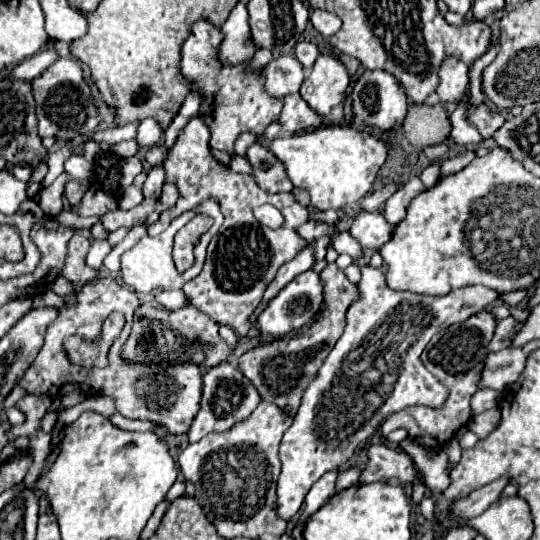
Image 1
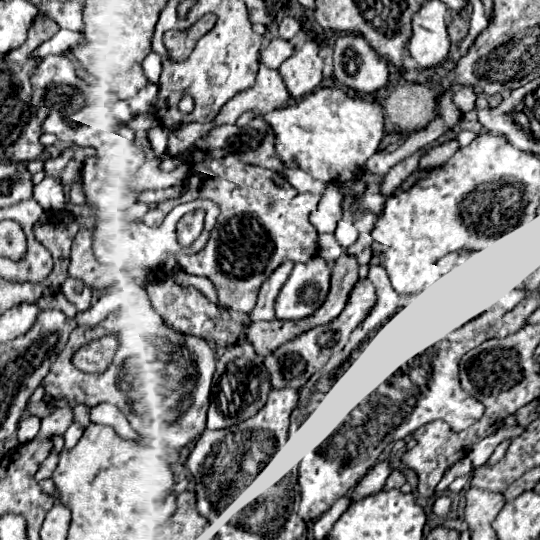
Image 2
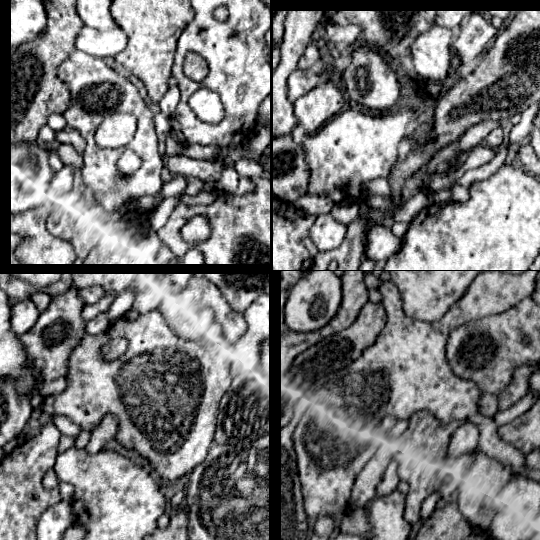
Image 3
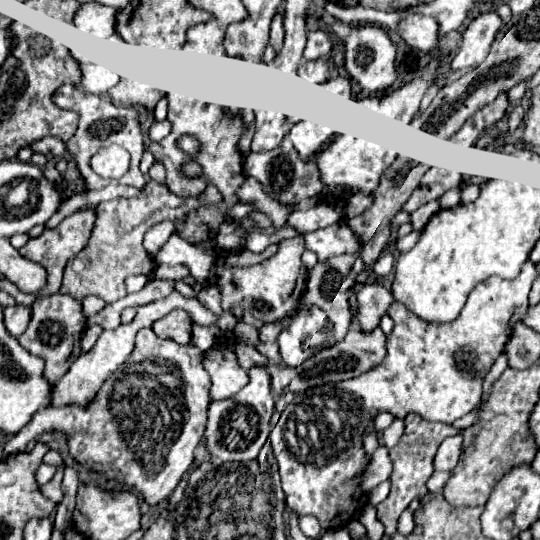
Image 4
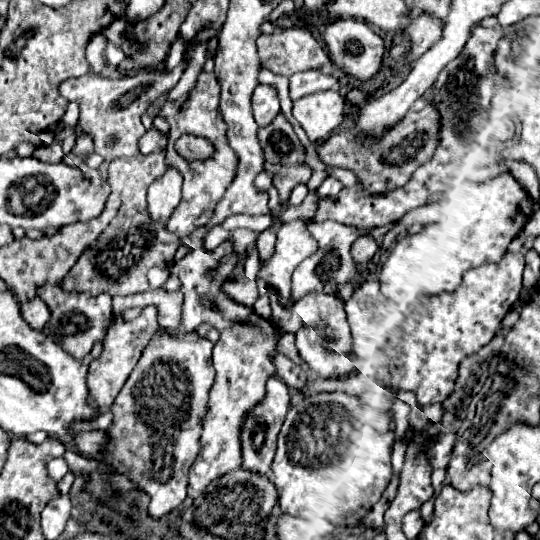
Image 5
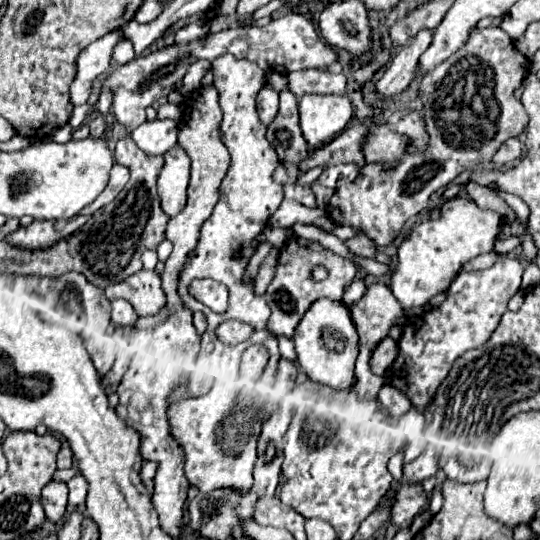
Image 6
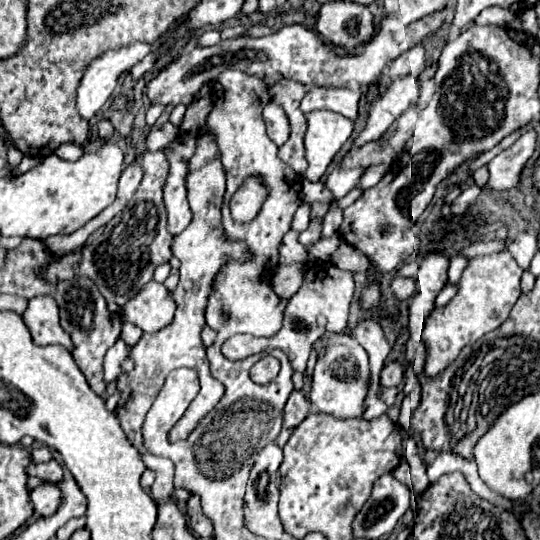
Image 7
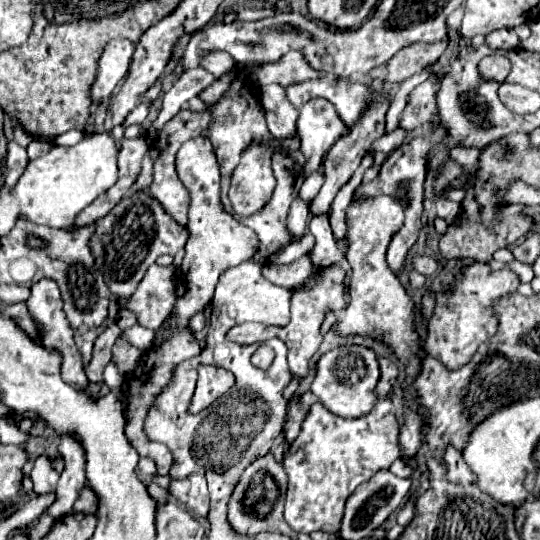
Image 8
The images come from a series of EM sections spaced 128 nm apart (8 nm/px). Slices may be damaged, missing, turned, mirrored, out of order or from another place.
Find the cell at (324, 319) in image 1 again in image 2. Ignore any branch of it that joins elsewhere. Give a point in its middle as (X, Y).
(294, 364)

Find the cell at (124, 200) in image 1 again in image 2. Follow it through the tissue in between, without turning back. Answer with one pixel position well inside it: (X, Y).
(150, 177)

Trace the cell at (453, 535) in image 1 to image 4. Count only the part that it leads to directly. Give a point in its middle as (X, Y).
(503, 430)

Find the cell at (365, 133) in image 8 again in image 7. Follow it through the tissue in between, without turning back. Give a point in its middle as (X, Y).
(406, 92)

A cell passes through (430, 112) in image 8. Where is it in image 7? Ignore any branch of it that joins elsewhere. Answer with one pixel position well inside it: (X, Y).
(387, 150)

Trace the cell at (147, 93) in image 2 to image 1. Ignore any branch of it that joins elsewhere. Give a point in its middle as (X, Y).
(150, 133)

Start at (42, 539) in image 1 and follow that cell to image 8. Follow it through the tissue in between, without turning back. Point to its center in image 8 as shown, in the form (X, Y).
(45, 479)

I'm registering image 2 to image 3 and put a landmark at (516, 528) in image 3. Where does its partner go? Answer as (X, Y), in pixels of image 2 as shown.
(512, 529)

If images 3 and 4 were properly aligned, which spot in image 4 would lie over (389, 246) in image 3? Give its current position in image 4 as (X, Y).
(394, 243)

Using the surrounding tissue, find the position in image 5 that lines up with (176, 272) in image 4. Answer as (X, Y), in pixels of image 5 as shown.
(191, 260)

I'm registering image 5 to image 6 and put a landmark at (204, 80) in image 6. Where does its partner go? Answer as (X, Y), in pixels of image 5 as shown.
(201, 84)

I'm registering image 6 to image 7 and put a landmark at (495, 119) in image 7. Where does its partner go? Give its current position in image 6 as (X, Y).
(488, 129)

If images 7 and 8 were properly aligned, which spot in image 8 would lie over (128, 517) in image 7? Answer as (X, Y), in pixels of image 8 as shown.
(128, 505)

